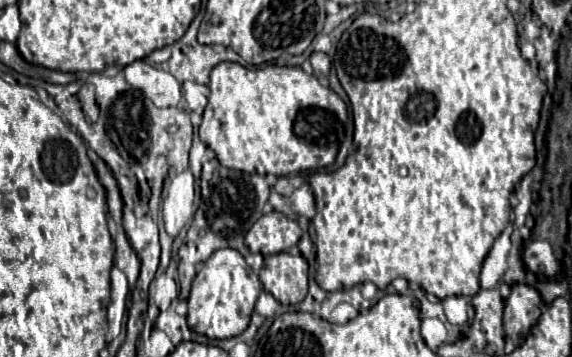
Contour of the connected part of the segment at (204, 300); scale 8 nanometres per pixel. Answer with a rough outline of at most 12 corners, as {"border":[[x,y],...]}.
{"border":[[216,251],[192,281],[188,327],[240,335],[262,283],[238,251]]}

